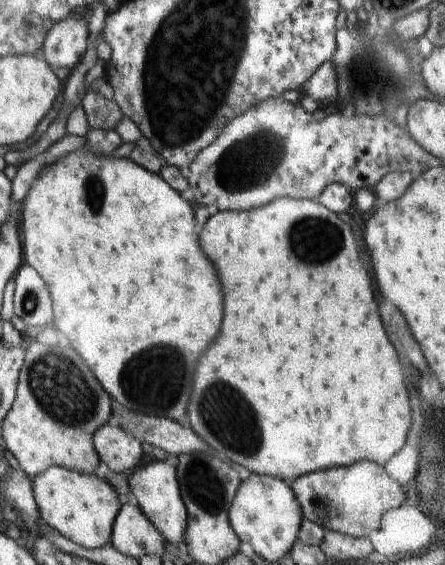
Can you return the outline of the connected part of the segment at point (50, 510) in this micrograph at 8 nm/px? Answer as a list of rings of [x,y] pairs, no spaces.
[[[51,466],[45,473],[33,478],[32,490],[41,517],[57,533],[67,537],[75,545],[81,545],[85,549],[97,549],[105,547],[107,543],[111,542],[113,522],[121,505],[119,495],[106,479],[98,479],[95,474],[77,473],[77,471],[71,471],[65,467]]]

